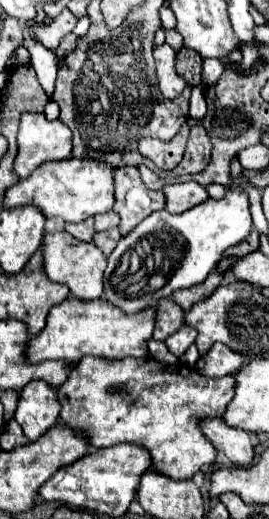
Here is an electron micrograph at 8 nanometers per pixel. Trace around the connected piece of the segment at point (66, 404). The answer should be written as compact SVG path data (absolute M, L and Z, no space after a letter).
M84 356L76 368L72 370L70 378L64 386L58 388L58 400L60 400L60 418L64 424L84 432L88 436L88 442L96 448L114 446L120 442L132 442L148 448L148 452L154 458L154 466L158 472L164 472L164 476L172 480L188 480L192 478L202 466L214 464L216 460L216 448L212 442L204 436L200 428L202 418L222 418L224 406L232 400L236 388L234 374L228 374L220 380L202 376L196 368L186 368L182 364L168 366L162 362L156 362L152 356L134 358L126 356L120 360L108 360L108 358L96 358L96 356Z

